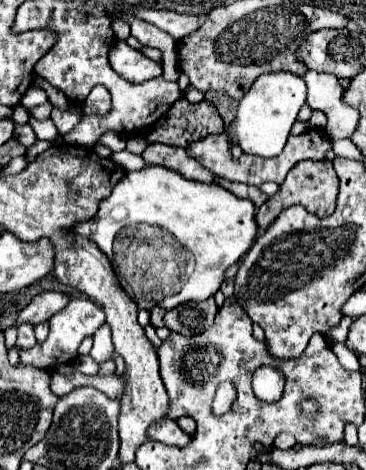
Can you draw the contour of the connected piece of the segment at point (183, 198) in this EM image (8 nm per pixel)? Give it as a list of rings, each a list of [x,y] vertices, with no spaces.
[[[147,165],[141,171],[129,171],[117,183],[119,187],[115,185],[113,193],[101,201],[95,217],[91,217],[89,221],[79,221],[67,231],[71,237],[83,237],[93,241],[109,257],[121,287],[127,291],[129,297],[133,297],[133,301],[141,309],[151,309],[169,295],[171,309],[187,301],[205,301],[207,297],[215,295],[225,277],[225,271],[247,253],[257,235],[255,205],[249,199],[241,199],[215,183],[209,185],[199,181],[187,181],[183,175],[177,175],[177,171],[161,165]]]

